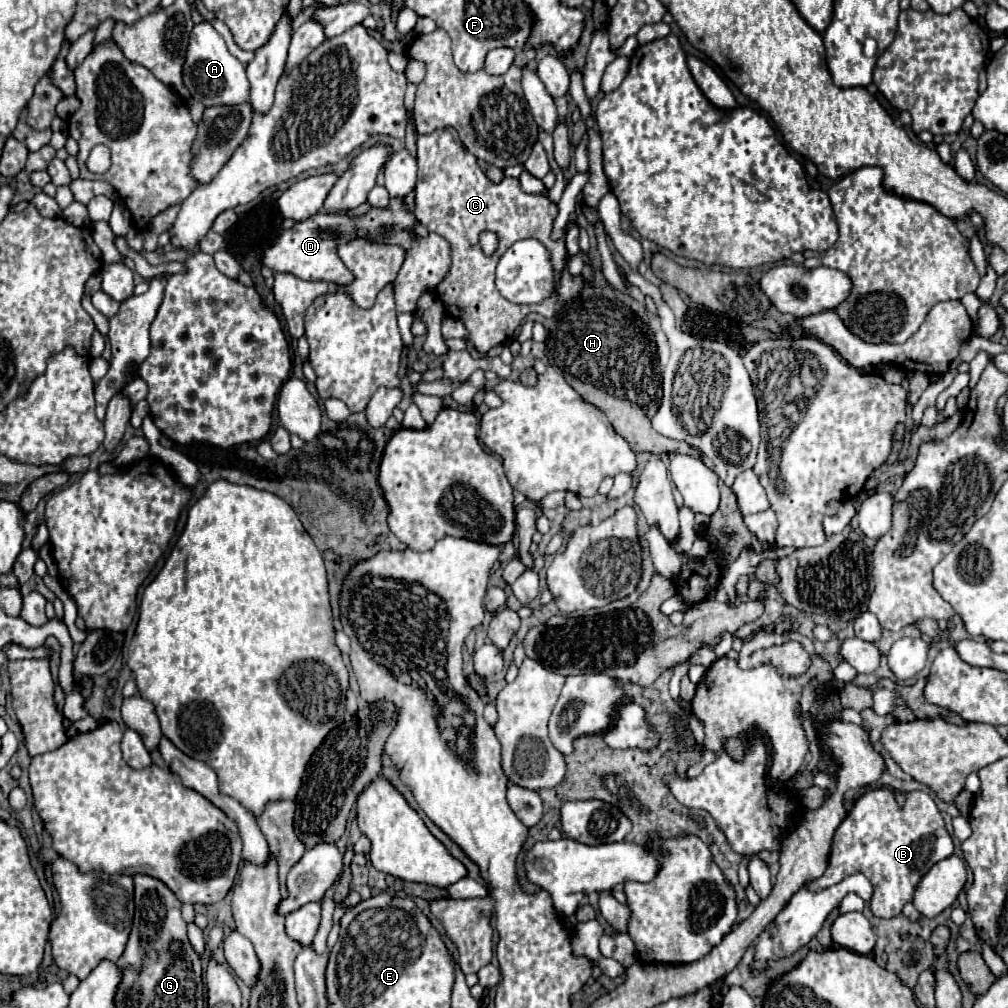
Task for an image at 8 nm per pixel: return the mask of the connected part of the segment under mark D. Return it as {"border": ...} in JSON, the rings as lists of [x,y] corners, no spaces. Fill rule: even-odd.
{"border":[[[391,198],[387,208],[371,208],[369,212],[365,212],[363,216],[347,216],[347,214],[315,214],[303,222],[297,222],[293,228],[285,230],[265,252],[263,252],[263,264],[269,266],[273,272],[289,272],[301,280],[325,280],[325,282],[333,282],[337,286],[347,286],[349,282],[353,282],[353,272],[349,272],[345,268],[345,264],[341,262],[339,254],[337,254],[337,246],[359,238],[367,238],[369,242],[381,242],[381,244],[397,244],[405,250],[405,262],[397,274],[397,312],[415,312],[417,310],[417,300],[425,294],[435,290],[441,280],[447,276],[449,266],[451,266],[451,248],[449,242],[439,236],[439,234],[429,234],[429,236],[419,236],[415,232],[415,224],[417,218],[415,214],[405,208],[405,198]]]}

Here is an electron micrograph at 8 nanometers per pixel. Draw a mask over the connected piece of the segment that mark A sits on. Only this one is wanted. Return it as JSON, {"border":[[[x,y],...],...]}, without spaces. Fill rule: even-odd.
{"border":[[[197,22],[189,36],[189,46],[185,52],[183,64],[183,84],[187,86],[189,94],[203,102],[205,106],[219,106],[219,104],[241,104],[249,100],[249,80],[245,78],[245,64],[241,64],[229,50],[221,34],[203,22]]]}

